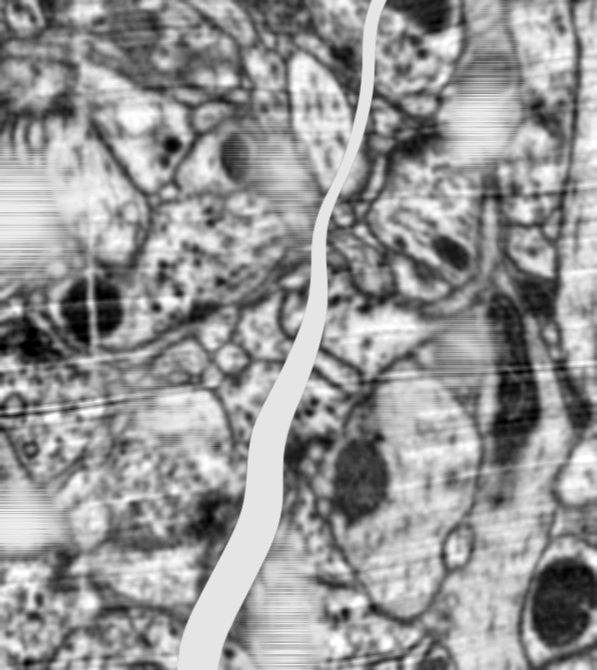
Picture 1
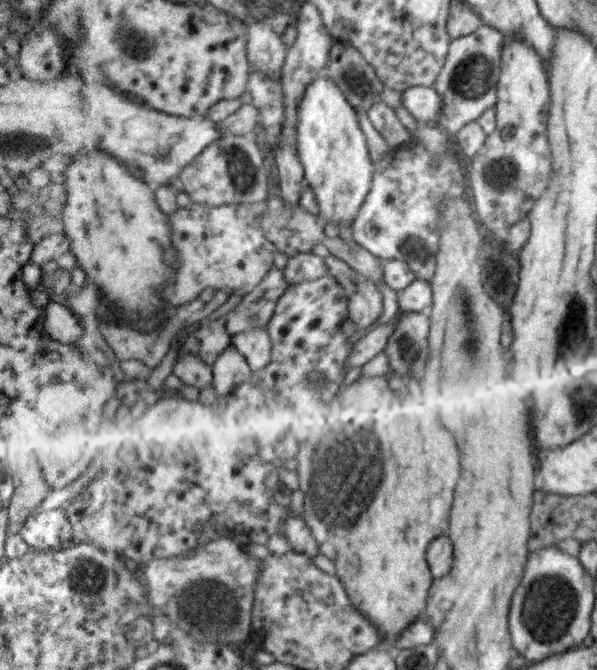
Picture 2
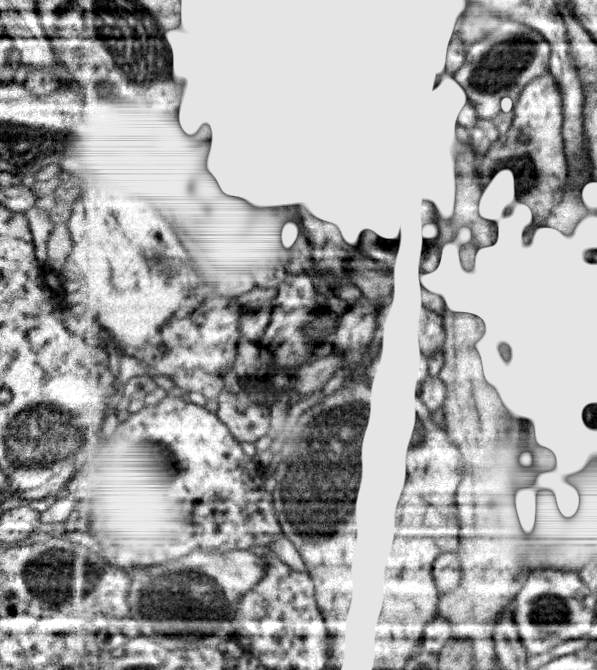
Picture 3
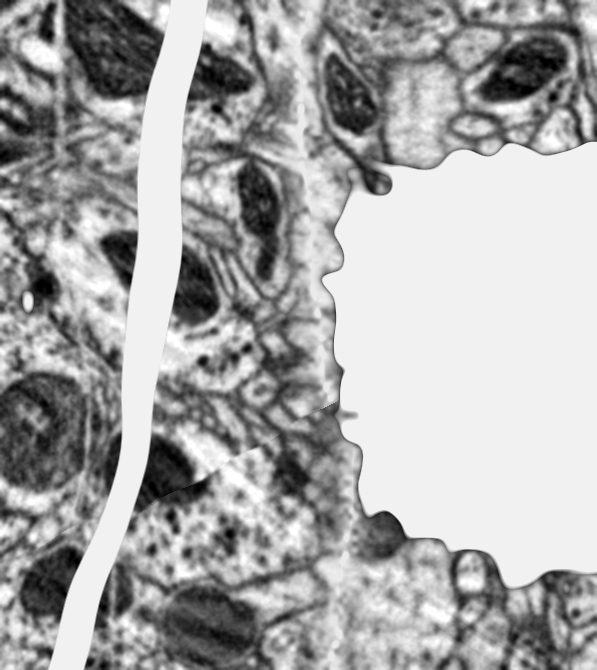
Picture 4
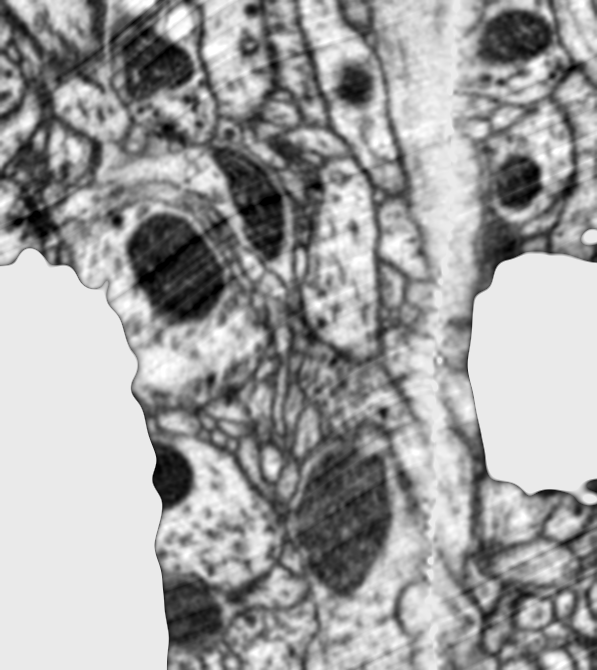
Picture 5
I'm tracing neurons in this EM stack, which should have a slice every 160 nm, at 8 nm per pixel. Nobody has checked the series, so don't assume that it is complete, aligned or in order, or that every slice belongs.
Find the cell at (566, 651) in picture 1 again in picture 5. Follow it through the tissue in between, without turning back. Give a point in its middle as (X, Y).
(533, 613)

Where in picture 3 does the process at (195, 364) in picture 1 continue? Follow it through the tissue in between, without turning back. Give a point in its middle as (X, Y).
(211, 385)

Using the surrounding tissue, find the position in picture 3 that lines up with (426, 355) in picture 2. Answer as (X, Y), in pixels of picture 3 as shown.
(450, 355)

